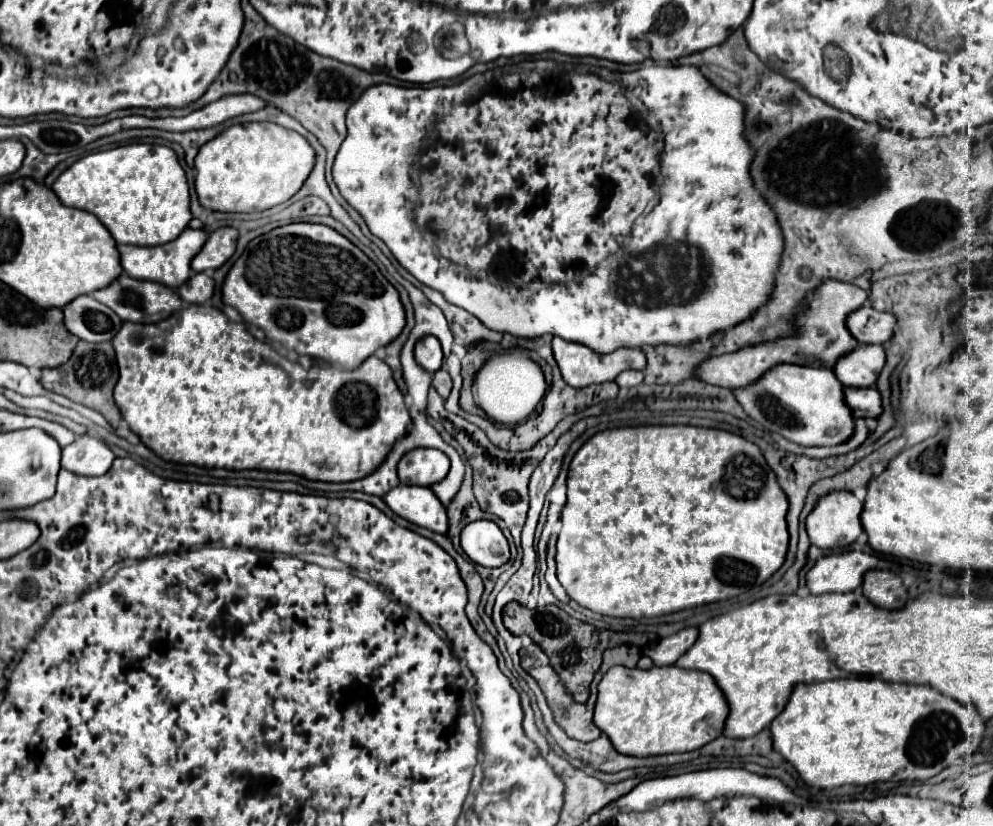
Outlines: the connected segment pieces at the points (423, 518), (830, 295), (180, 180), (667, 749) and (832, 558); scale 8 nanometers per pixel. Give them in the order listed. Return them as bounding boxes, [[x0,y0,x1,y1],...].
[[383,485,449,535],[697,281,869,389],[53,143,191,245],[593,665,729,757],[807,550,891,595]]

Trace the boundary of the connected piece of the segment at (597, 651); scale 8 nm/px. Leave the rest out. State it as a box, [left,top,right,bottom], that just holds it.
[503,601,627,703]

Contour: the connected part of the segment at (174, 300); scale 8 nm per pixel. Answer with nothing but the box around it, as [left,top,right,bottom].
[91,273,183,323]

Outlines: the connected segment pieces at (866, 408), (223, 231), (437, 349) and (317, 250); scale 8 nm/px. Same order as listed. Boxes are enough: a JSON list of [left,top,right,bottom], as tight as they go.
[[847,387,883,419],[191,227,237,273],[415,335,443,371],[221,223,405,369]]

